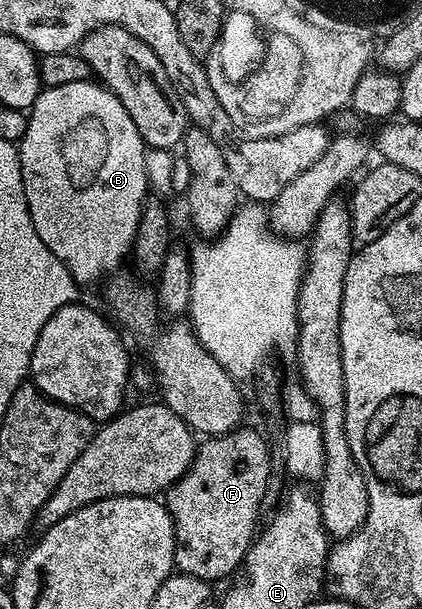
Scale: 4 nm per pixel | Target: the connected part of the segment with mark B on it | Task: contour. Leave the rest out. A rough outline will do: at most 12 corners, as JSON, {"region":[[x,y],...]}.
{"region":[[90,80],[43,88],[17,146],[75,284],[131,255],[148,149]]}

